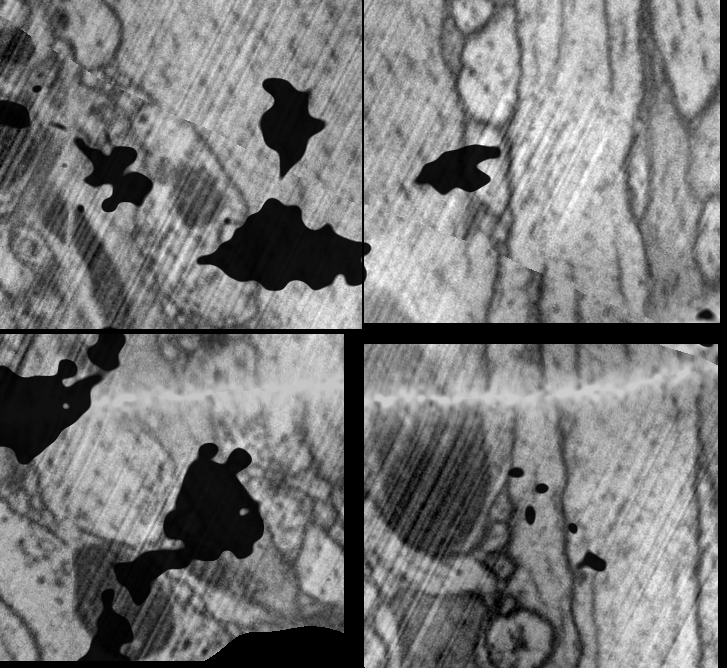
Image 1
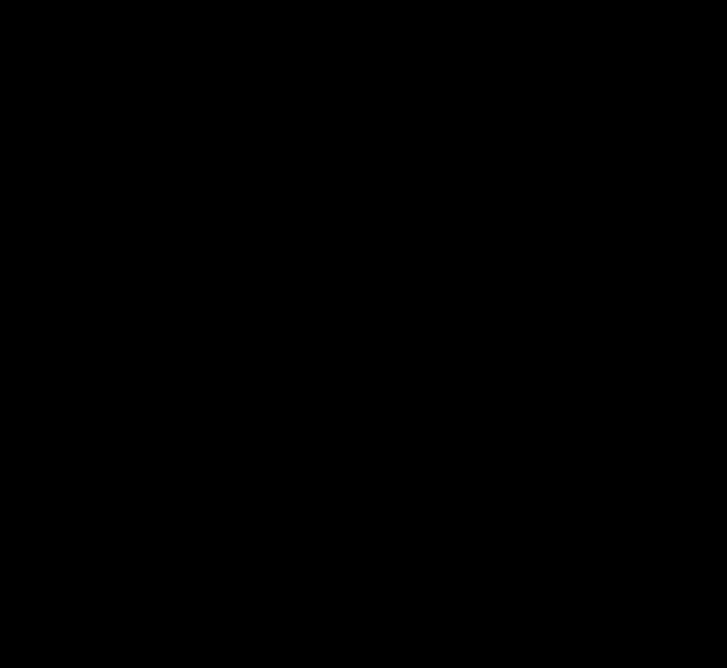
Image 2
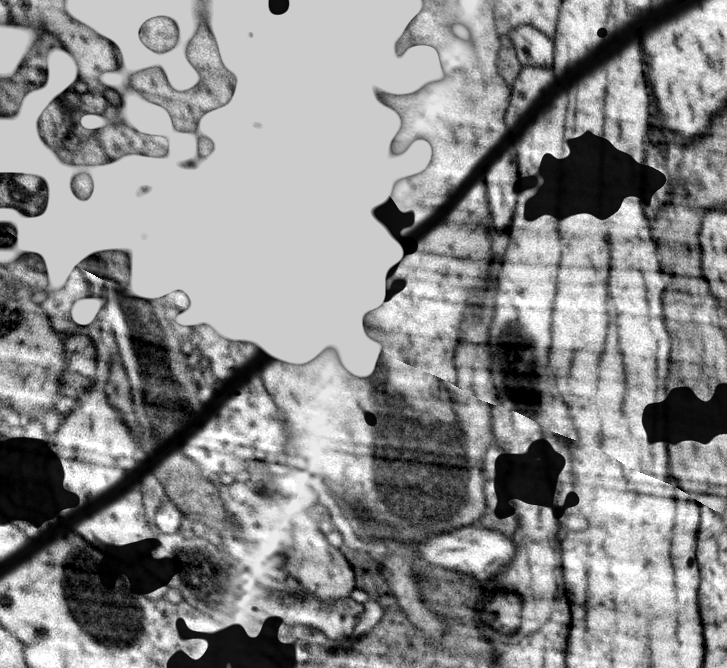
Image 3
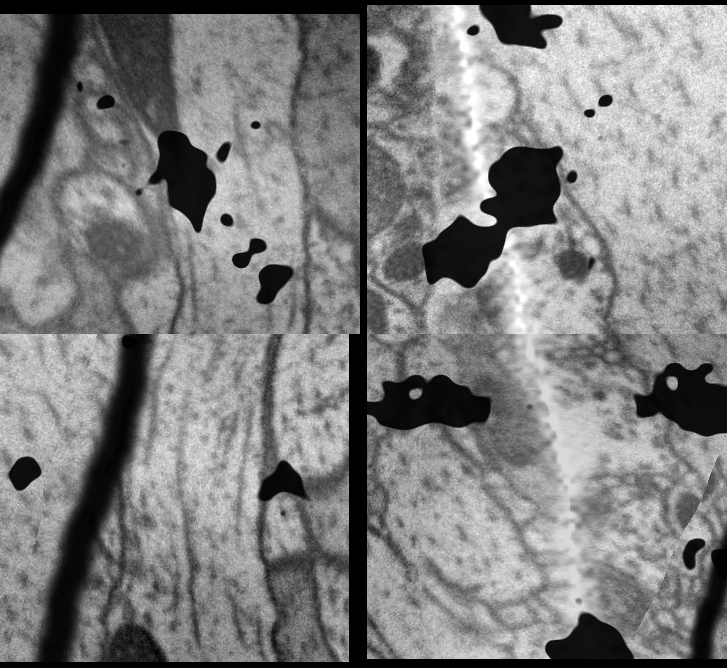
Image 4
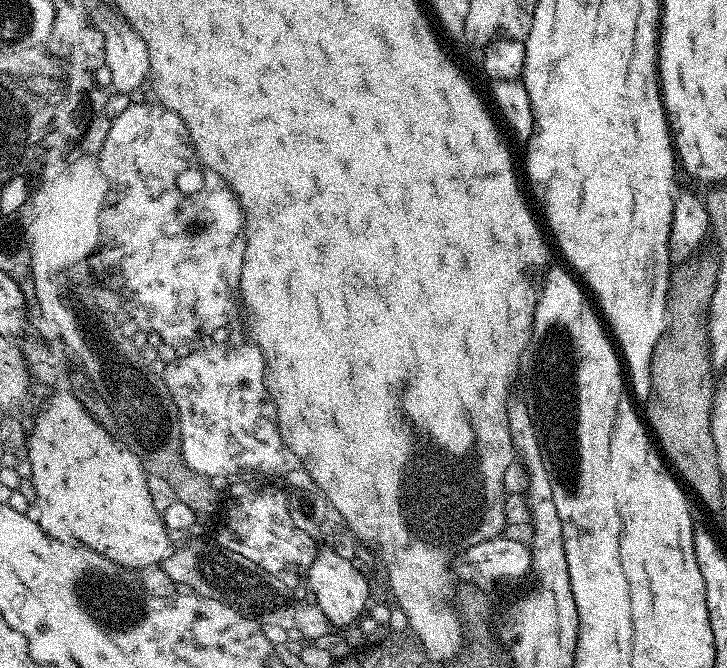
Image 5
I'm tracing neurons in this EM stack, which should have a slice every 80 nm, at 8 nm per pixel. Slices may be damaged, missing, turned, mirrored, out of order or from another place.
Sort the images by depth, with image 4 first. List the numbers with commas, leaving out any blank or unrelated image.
4, 5, 3, 1

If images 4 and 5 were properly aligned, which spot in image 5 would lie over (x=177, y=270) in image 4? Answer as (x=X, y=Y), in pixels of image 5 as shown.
(x=572, y=609)

